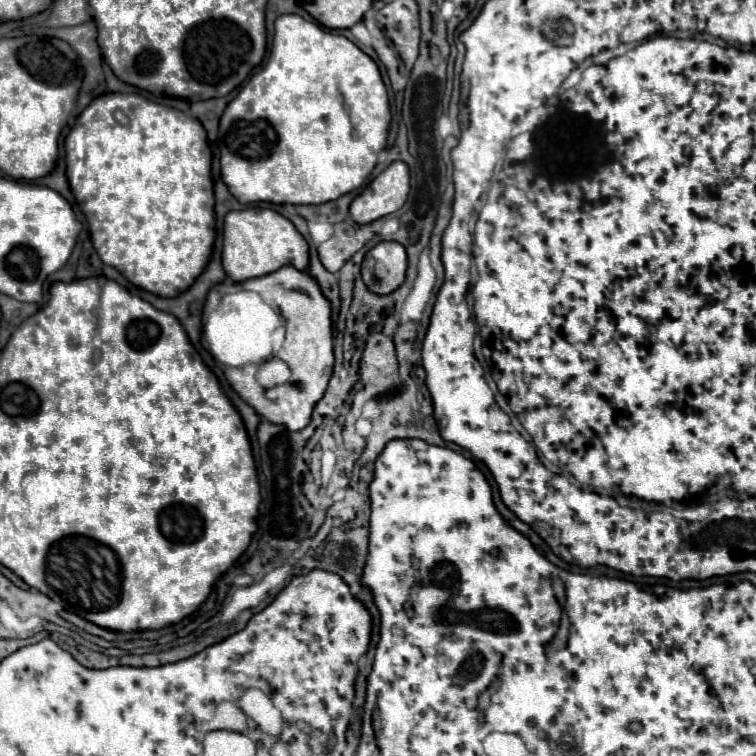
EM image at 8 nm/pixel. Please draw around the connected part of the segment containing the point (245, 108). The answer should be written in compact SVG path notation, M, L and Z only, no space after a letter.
M283 14L275 20L275 36L273 36L273 48L263 64L263 70L259 70L245 86L243 90L227 104L223 116L221 116L221 128L219 128L219 150L221 150L221 176L223 182L229 186L231 194L241 204L253 204L253 202L273 202L273 204L325 204L331 200L341 198L343 194L363 186L363 182L369 178L377 164L379 152L387 144L387 132L391 124L391 108L389 108L389 96L387 88L381 80L381 72L377 64L361 50L357 48L349 38L341 34L333 34L331 30L323 28L317 22L309 22L297 14Z

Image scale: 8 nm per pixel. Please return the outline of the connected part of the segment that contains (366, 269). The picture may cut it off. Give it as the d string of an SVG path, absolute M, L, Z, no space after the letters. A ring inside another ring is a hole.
M379 242L363 260L363 282L375 294L389 294L405 280L407 254L399 242Z

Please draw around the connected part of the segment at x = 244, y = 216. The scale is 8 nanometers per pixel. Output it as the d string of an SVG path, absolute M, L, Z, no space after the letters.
M247 208L225 216L223 268L233 282L265 276L281 266L293 266L303 272L309 268L309 246L287 218L269 208Z

